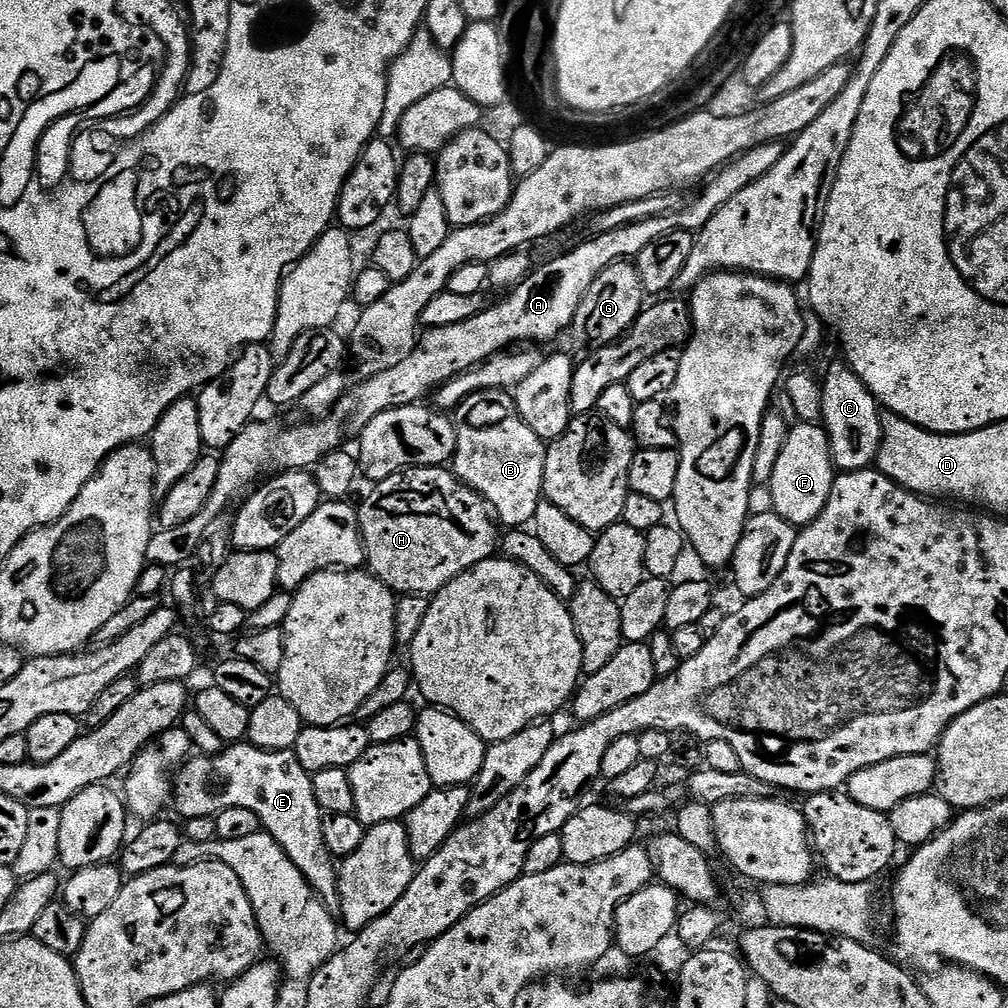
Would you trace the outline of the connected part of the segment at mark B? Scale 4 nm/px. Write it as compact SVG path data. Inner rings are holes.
M487 388L470 394L455 408L454 423L456 452L450 461L452 473L483 498L505 529L520 530L531 525L544 494L546 444L522 422L513 393Z

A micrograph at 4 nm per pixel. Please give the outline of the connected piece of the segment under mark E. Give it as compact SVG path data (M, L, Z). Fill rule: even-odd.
M232 742L215 754L193 755L184 760L175 773L175 806L185 821L203 816L215 817L222 810L231 808L250 809L259 818L261 829L273 836L294 866L302 870L328 911L339 913L338 868L322 838L325 813L320 811L318 798L314 798L312 776L302 762L298 762L295 751L275 752L256 748L247 742Z

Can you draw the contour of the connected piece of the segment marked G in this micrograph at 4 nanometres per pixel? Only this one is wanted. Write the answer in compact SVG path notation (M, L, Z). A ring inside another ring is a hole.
M625 261L612 264L594 280L594 285L590 286L590 290L579 304L578 313L575 314L570 329L571 335L574 334L586 348L594 350L613 344L631 328L643 311L645 302L646 293L635 265Z

